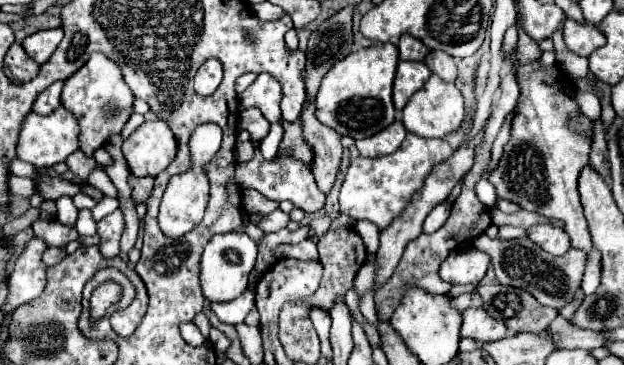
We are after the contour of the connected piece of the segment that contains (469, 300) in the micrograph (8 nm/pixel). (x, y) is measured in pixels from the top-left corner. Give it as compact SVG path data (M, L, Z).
M462 294L452 298L452 306L458 310L468 310L468 308L482 308L482 298L480 294Z

